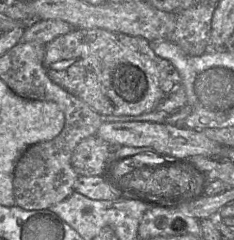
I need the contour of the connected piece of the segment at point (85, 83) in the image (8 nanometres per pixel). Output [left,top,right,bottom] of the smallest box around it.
[43,29,181,115]

